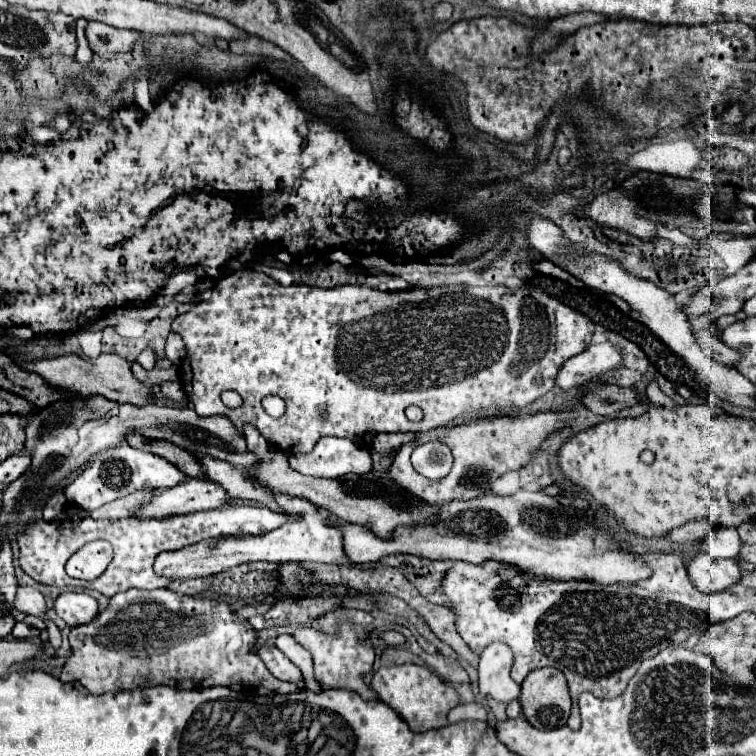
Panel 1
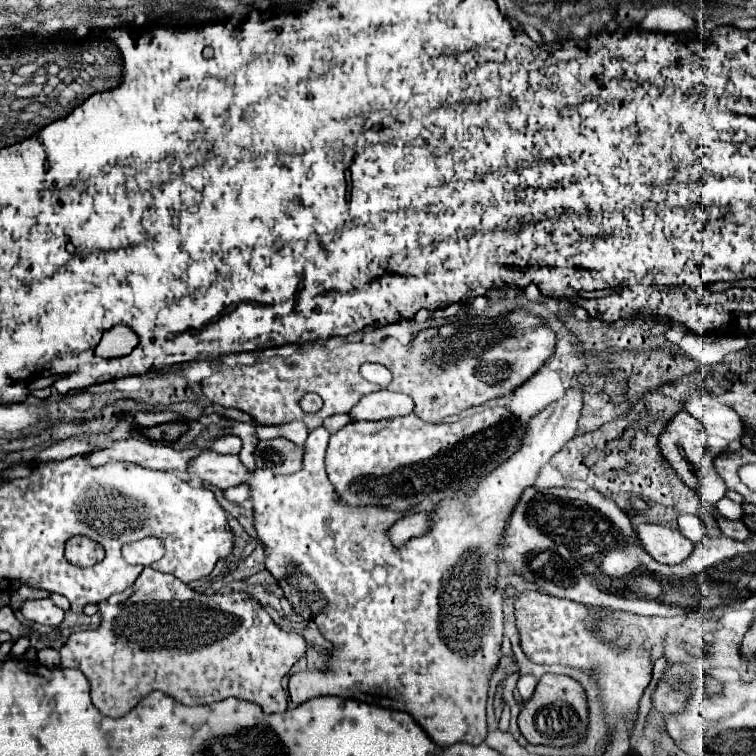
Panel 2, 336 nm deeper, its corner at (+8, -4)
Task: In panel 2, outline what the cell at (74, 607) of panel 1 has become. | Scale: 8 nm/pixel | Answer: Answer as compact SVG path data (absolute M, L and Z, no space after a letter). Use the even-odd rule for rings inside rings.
M49 598L29 600L27 604L21 606L21 612L27 620L37 622L37 624L47 624L47 626L59 626L63 622L63 614L65 614Z

